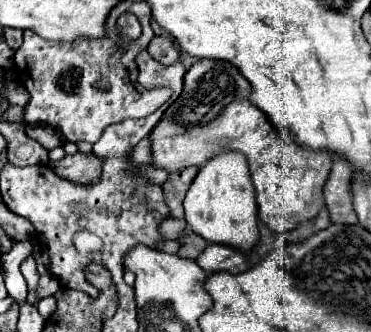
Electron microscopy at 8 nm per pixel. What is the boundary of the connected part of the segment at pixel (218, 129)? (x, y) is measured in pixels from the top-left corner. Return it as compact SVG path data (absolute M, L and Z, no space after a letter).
M221 60L195 62L185 74L181 96L149 134L153 142L153 166L175 172L187 166L201 166L221 152L241 152L251 170L261 222L274 233L287 234L301 222L313 220L325 208L323 186L333 158L329 152L305 150L295 142L285 144L269 118L247 100L249 92L251 86L237 68L227 64L223 72Z

